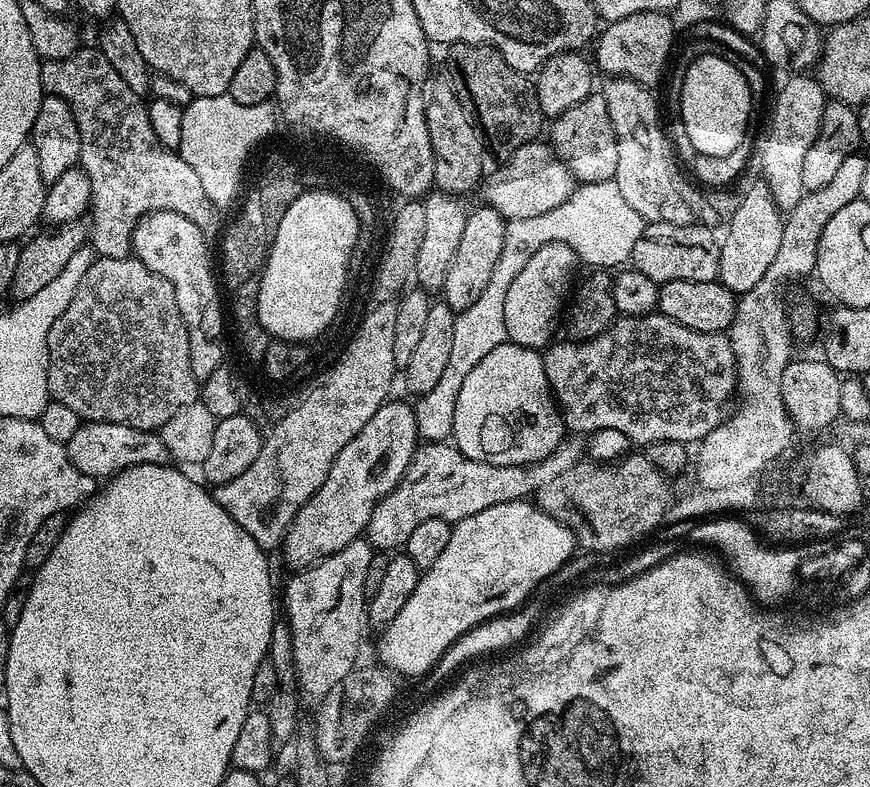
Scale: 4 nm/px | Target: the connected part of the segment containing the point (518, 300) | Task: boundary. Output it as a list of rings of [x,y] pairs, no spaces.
[[[550,242],[542,246],[542,250],[538,250],[538,254],[530,258],[530,262],[526,262],[522,274],[514,278],[514,283],[506,294],[506,334],[511,343],[540,350],[553,339],[552,331],[556,328],[556,319],[559,316],[561,319],[570,289],[577,279],[576,267],[576,252],[569,244],[562,242]]]

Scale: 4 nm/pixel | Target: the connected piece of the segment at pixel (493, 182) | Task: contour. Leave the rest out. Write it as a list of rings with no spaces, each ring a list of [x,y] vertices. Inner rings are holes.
[[[535,139],[522,146],[522,150],[514,150],[508,160],[497,163],[497,168],[493,172],[491,169],[483,177],[483,203],[498,210],[498,214],[503,216],[505,221],[546,214],[546,210],[554,210],[554,206],[562,206],[562,202],[570,198],[574,187],[572,171],[556,157],[547,143],[540,143],[539,139]]]

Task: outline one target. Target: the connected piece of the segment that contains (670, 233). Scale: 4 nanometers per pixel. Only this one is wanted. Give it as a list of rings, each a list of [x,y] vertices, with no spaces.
[[[645,223],[642,238],[632,251],[631,267],[658,285],[666,282],[710,282],[720,275],[720,240],[717,233],[703,224]]]

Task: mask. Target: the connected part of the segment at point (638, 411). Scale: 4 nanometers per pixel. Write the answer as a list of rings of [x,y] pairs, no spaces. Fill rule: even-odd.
[[[659,314],[620,316],[612,321],[612,325],[605,332],[599,332],[594,338],[589,340],[564,338],[561,344],[556,343],[549,343],[543,349],[544,369],[546,370],[548,385],[552,388],[552,395],[556,397],[557,405],[563,415],[565,429],[572,434],[584,434],[580,432],[595,434],[601,432],[604,428],[613,428],[614,430],[622,430],[622,434],[626,434],[626,438],[633,445],[645,444],[645,446],[651,446],[662,442],[678,442],[685,446],[692,446],[703,440],[706,434],[710,434],[710,430],[714,430],[720,425],[720,421],[725,419],[726,411],[724,412],[724,407],[727,406],[728,399],[731,396],[733,399],[738,388],[738,365],[734,358],[734,350],[730,346],[725,333],[690,330],[686,326]]]

